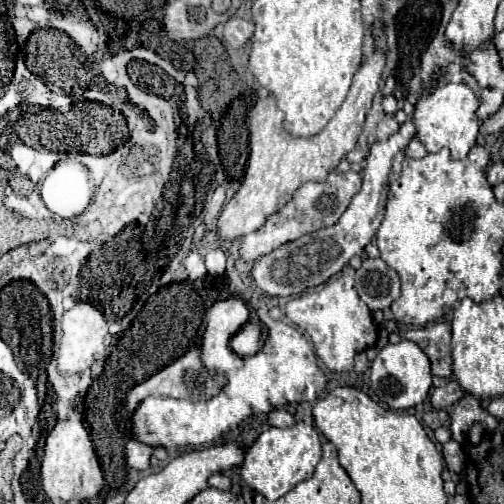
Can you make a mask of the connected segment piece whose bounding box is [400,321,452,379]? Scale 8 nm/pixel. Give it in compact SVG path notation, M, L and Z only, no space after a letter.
M444 321L420 327L420 329L404 329L400 331L402 339L414 341L430 359L432 373L440 377L452 375L452 355L450 355L450 325Z

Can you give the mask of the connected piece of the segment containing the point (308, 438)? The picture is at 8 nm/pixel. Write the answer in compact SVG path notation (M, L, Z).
M298 421L286 429L270 427L262 431L258 439L244 451L240 475L248 487L262 493L266 499L280 499L300 481L308 479L314 473L314 467L318 465L320 457L322 457L320 435L312 425Z

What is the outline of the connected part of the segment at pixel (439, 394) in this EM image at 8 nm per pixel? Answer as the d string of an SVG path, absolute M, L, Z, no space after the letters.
M450 381L446 387L438 387L432 391L430 395L430 403L436 409L450 409L456 401L460 401L464 395L464 391L460 389L460 385L456 381Z

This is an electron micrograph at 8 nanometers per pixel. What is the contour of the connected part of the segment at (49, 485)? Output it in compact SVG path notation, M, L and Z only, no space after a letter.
M58 421L52 433L46 439L44 455L42 455L42 469L40 479L46 495L50 499L92 499L104 487L102 469L98 463L98 455L94 453L94 445L90 439L88 429L82 421Z

